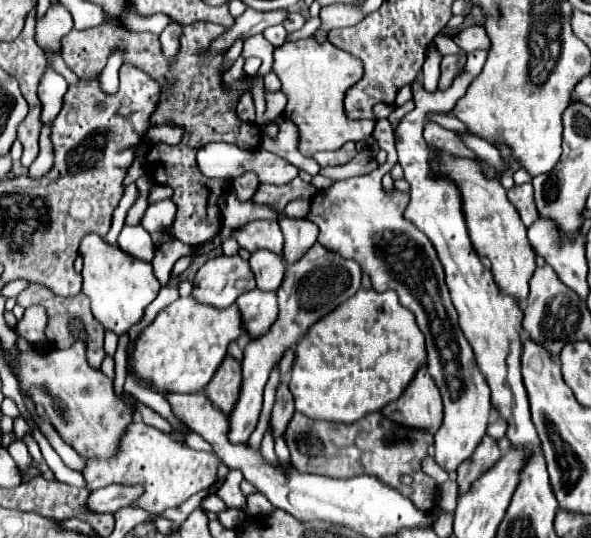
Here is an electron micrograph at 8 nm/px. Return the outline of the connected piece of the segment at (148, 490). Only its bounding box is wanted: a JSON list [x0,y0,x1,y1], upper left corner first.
[83,420,219,512]

